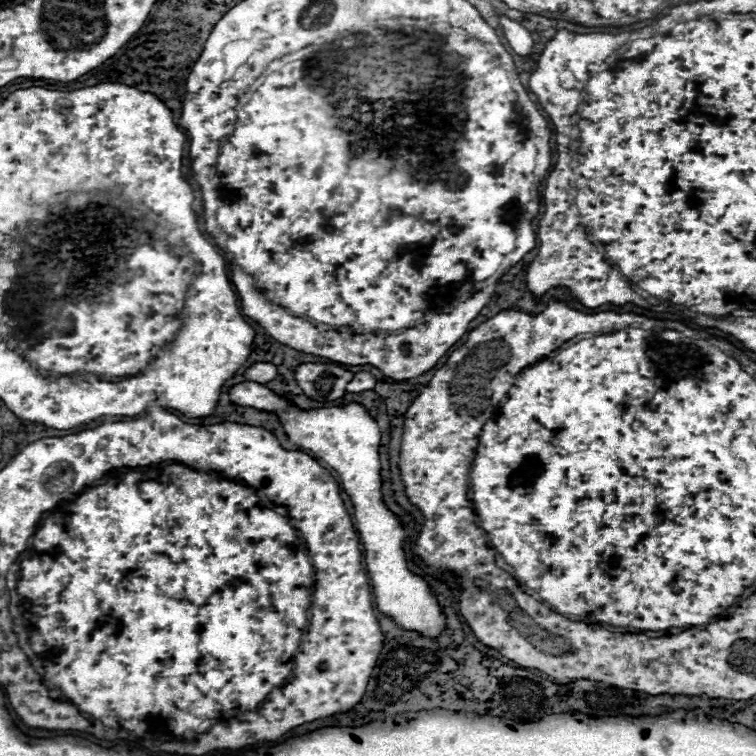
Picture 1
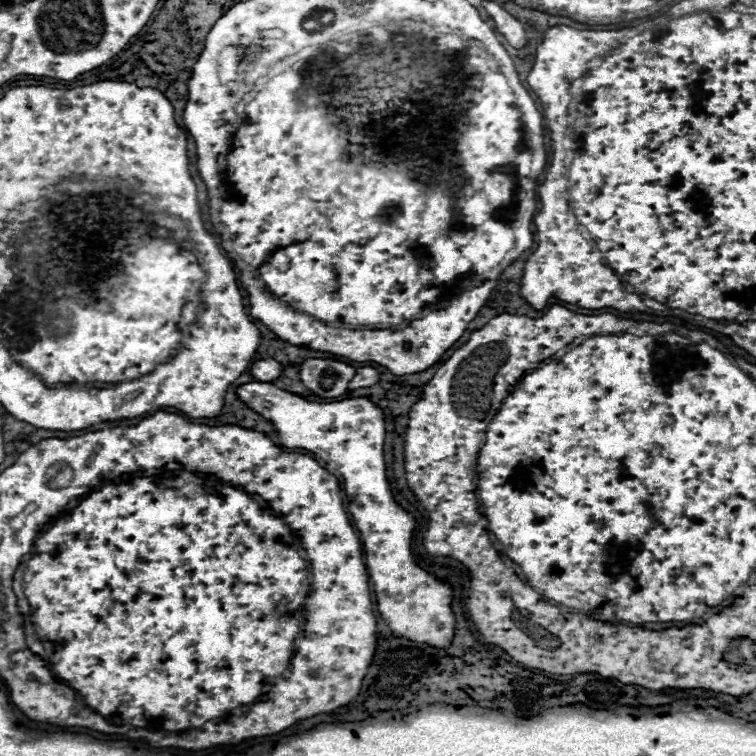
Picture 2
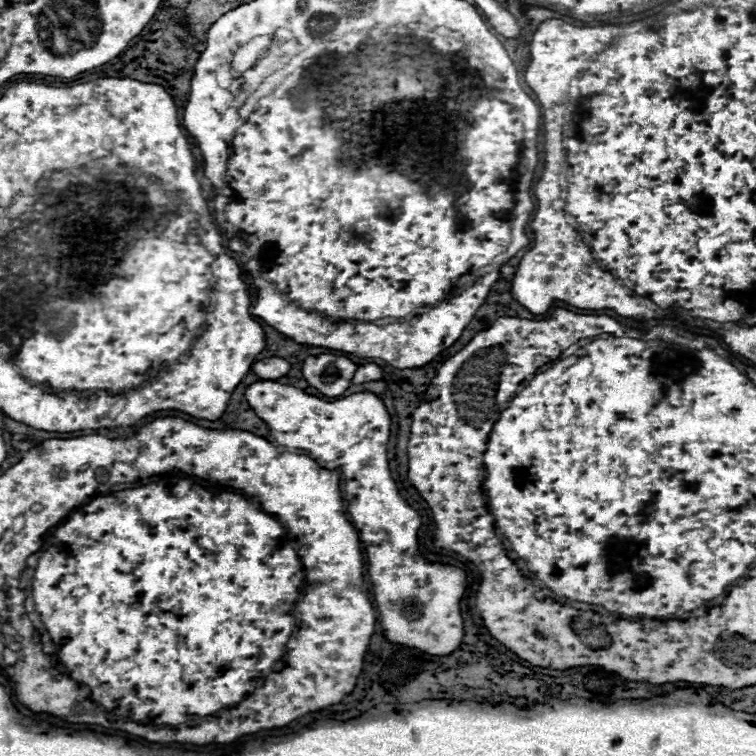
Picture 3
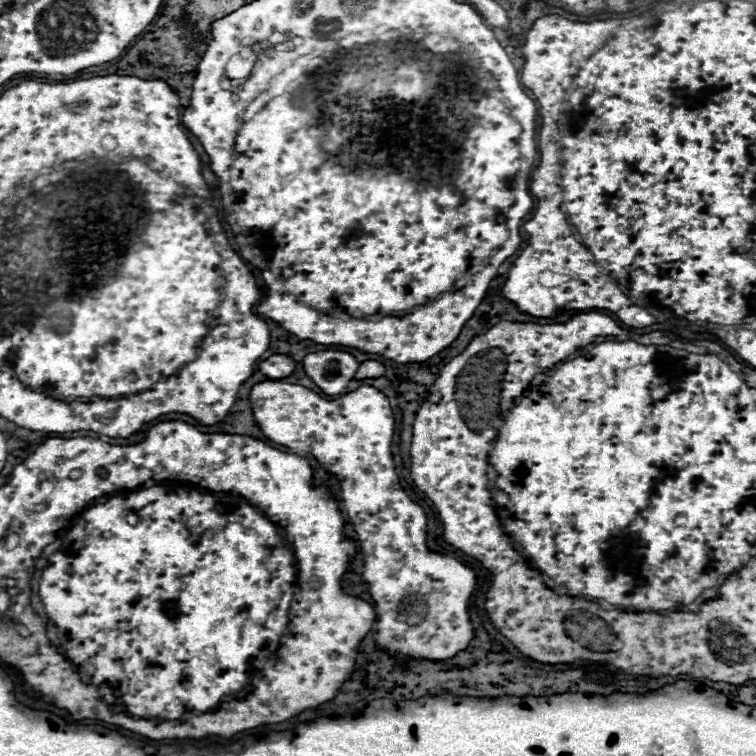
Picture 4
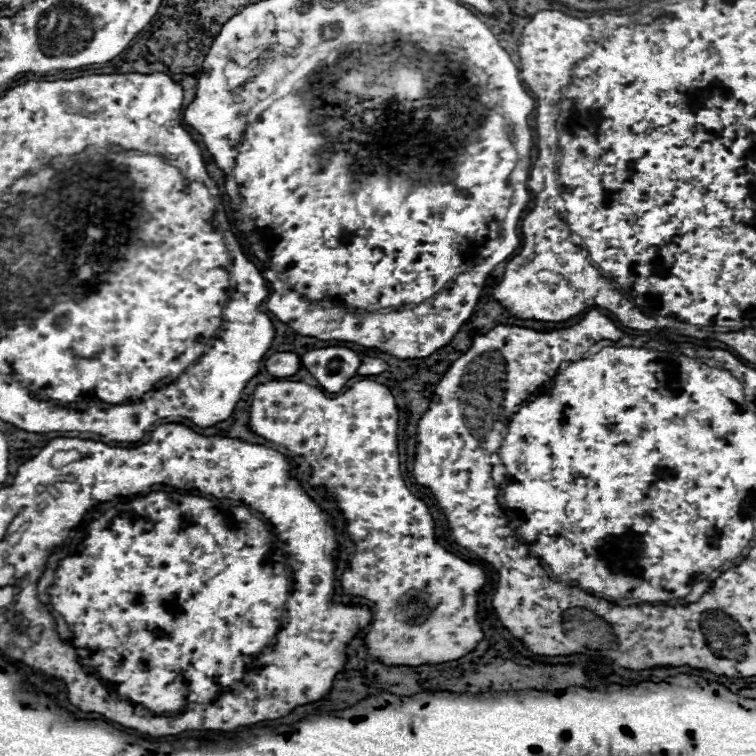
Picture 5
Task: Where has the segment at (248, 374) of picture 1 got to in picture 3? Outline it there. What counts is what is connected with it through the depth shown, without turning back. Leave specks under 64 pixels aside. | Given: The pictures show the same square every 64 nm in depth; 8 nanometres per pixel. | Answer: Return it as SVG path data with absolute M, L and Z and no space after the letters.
M274 356L274 358L264 358L264 360L256 362L252 366L252 370L256 376L260 376L260 380L276 380L290 370L290 364L286 360Z

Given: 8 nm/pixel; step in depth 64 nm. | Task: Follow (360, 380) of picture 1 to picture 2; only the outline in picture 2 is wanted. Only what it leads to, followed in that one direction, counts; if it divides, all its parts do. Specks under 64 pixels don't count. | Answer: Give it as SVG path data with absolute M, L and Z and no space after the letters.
M366 366L366 368L360 368L356 372L356 376L352 378L352 382L348 384L348 390L368 388L368 386L374 386L374 384L378 384L378 372L376 372L376 368Z

